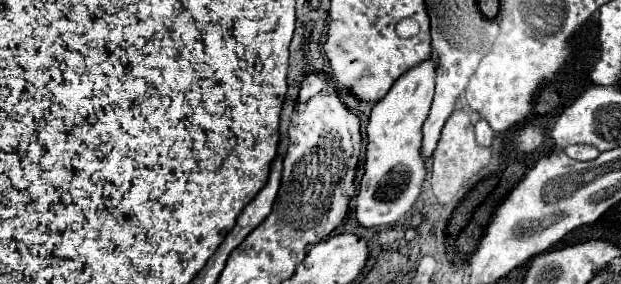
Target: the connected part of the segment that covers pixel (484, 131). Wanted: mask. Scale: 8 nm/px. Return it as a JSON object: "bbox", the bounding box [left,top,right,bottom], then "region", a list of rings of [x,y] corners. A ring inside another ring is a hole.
{"bbox":[475,116,495,146],"region":[[[479,116],[477,124],[475,124],[475,136],[477,136],[477,142],[481,146],[491,146],[491,142],[495,138],[493,128],[487,124],[487,120],[483,120],[483,116]]]}

